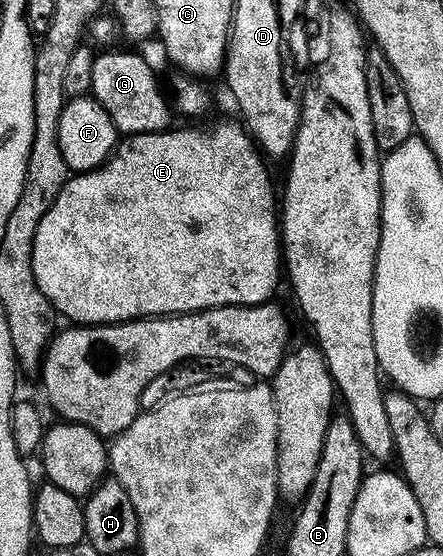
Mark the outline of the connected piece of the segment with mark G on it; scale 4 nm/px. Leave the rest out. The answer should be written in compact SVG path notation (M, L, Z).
M102 50L95 55L92 66L90 92L94 99L108 110L112 122L118 127L119 133L133 134L136 132L165 132L171 127L170 112L171 105L162 97L162 92L158 89L158 80L154 77L154 72L150 69L150 64L142 56L137 56L134 52L110 52L114 50Z

